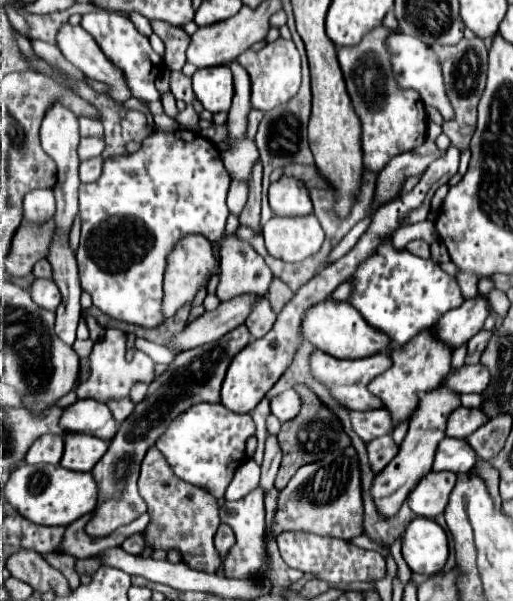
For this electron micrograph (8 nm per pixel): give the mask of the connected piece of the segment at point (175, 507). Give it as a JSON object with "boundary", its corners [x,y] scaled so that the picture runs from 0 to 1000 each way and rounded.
{"boundary":[[[302,742],[287,749],[287,759],[275,772],[271,822],[287,835],[287,852],[294,859],[290,875],[279,889],[283,908],[322,918],[349,915],[353,935],[365,935],[368,945],[392,952],[423,952],[423,945],[431,942],[431,925],[415,908],[415,892],[431,872],[423,832],[396,812],[345,795],[333,775],[322,769],[322,759]]]}

